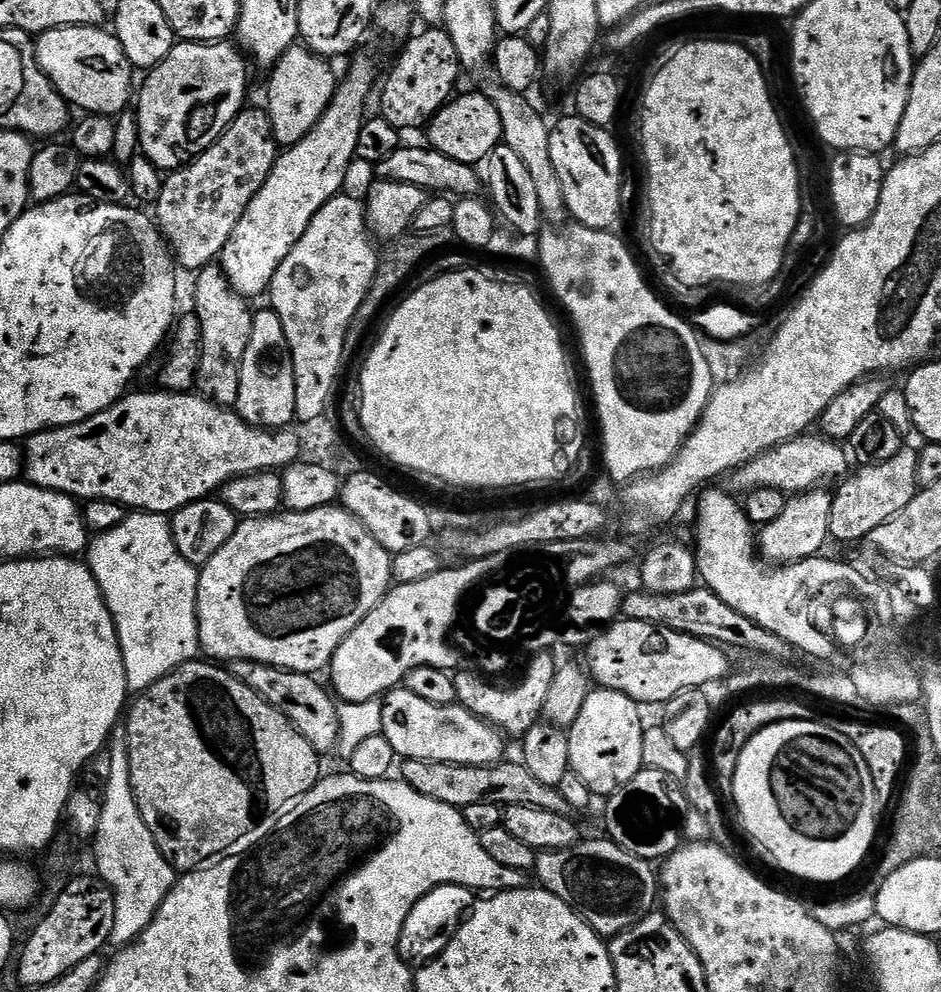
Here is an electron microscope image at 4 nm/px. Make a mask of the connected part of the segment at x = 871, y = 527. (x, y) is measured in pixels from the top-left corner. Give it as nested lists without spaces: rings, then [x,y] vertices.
[[[908,446],[901,447],[900,452],[886,462],[878,462],[878,466],[856,468],[843,477],[832,492],[829,537],[844,544],[852,544],[855,540],[867,541],[868,535],[894,519],[916,497],[917,491],[916,452]]]

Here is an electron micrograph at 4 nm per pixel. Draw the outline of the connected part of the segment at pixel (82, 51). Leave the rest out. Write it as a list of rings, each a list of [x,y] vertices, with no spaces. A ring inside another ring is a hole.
[[[100,26],[94,28],[52,28],[48,32],[39,33],[35,37],[36,57],[40,63],[40,69],[52,79],[52,84],[62,93],[69,105],[76,107],[77,104],[78,107],[84,108],[80,110],[88,114],[116,118],[129,107],[130,101],[133,99],[132,75],[134,75],[134,69],[128,63],[116,35],[111,31],[103,32],[104,30]]]

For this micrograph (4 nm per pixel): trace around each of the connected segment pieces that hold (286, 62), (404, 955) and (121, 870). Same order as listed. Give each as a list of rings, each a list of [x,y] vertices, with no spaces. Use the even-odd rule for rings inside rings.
[[[293,46],[282,54],[282,58],[271,69],[268,80],[268,104],[266,111],[277,145],[291,146],[302,142],[310,130],[322,118],[322,114],[330,106],[336,93],[338,72],[331,68],[329,61],[322,56],[316,56],[309,48]]]
[[[440,884],[430,894],[420,899],[406,918],[406,923],[399,935],[399,956],[413,970],[425,967],[430,961],[436,960],[452,941],[460,927],[465,914],[476,904],[473,889],[457,884]]]
[[[123,726],[116,727],[110,737],[110,778],[104,790],[101,817],[98,819],[95,875],[108,885],[114,898],[114,925],[109,943],[127,947],[144,932],[162,906],[166,894],[175,886],[178,873],[154,842],[154,834],[142,822],[134,790],[130,786],[128,735]]]

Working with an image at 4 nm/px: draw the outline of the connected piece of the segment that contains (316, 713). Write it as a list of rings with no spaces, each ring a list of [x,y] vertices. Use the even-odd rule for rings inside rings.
[[[233,660],[230,664],[230,671],[246,686],[250,686],[270,706],[274,706],[314,746],[314,750],[321,754],[335,749],[340,742],[340,723],[338,722],[338,704],[333,693],[327,687],[319,684],[315,675],[307,672],[288,672],[284,668],[272,668],[268,664],[256,664],[253,660]]]

